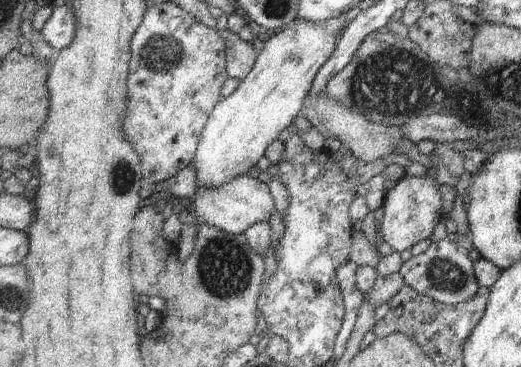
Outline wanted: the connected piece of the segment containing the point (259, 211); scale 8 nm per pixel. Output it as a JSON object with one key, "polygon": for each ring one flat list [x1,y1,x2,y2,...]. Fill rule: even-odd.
{"polygon":[[249,174,236,177,218,188,195,188,192,200,192,212,201,223,235,235,245,233,256,223,268,223,269,217,276,211,267,184]]}

